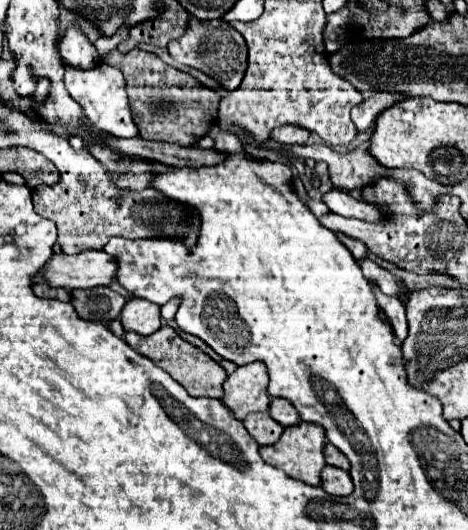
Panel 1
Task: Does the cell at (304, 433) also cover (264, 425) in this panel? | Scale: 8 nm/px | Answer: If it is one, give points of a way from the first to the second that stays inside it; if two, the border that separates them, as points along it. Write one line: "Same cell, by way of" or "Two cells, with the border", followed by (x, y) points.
Two cells, with the border (259, 446), (271, 446), (272, 444), (276, 444), (276, 442), (278, 442), (278, 440), (280, 439), (282, 432), (284, 432), (285, 427)

